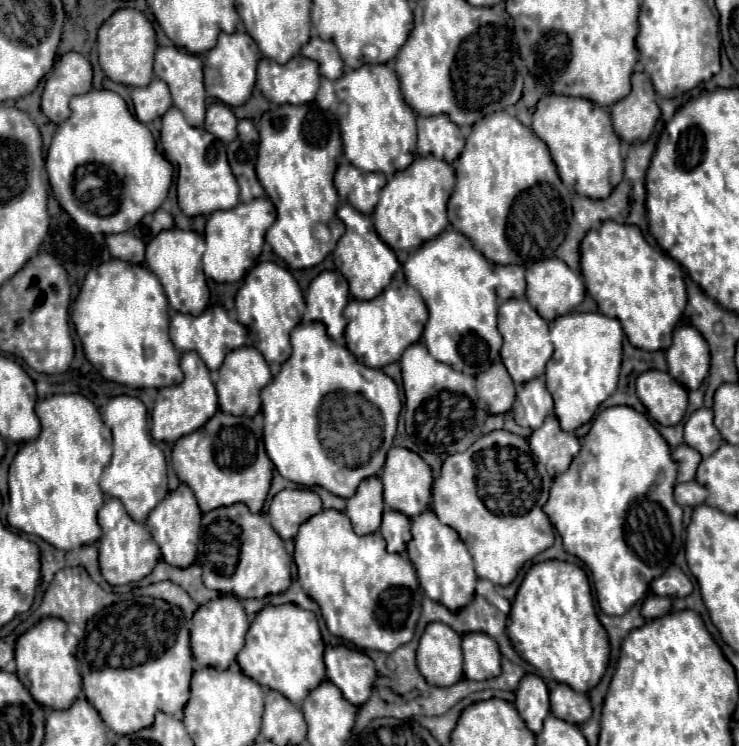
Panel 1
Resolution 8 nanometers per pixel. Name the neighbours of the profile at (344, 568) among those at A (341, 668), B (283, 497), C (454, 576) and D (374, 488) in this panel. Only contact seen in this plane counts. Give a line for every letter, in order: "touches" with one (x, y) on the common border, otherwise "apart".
A: touches (354, 646)
B: touches (305, 522)
C: touches (415, 574)
D: touches (354, 530)

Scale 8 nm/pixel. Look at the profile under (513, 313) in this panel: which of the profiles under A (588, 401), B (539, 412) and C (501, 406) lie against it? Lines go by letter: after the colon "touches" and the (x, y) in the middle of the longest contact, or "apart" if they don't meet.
A: touches (552, 348)
B: touches (529, 379)
C: touches (508, 372)

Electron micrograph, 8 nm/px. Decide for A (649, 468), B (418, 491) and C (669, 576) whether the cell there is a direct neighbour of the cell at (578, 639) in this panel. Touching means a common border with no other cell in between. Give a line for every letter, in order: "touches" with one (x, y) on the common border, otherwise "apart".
A: touches (590, 579)
B: apart
C: apart

